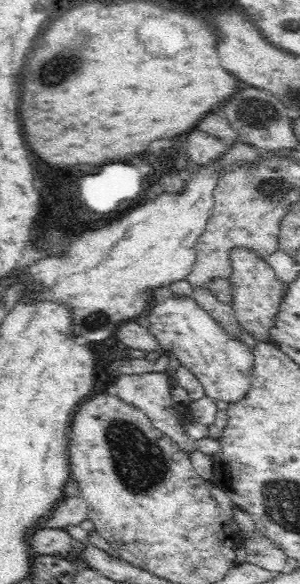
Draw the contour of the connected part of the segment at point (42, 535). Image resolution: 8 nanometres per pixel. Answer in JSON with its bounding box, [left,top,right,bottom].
[29,528,75,556]

